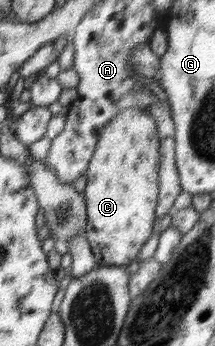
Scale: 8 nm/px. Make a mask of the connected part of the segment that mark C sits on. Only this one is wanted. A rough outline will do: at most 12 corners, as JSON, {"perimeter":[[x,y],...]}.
{"perimeter":[[120,111],[87,168],[95,263],[129,265],[156,230],[155,120]]}

